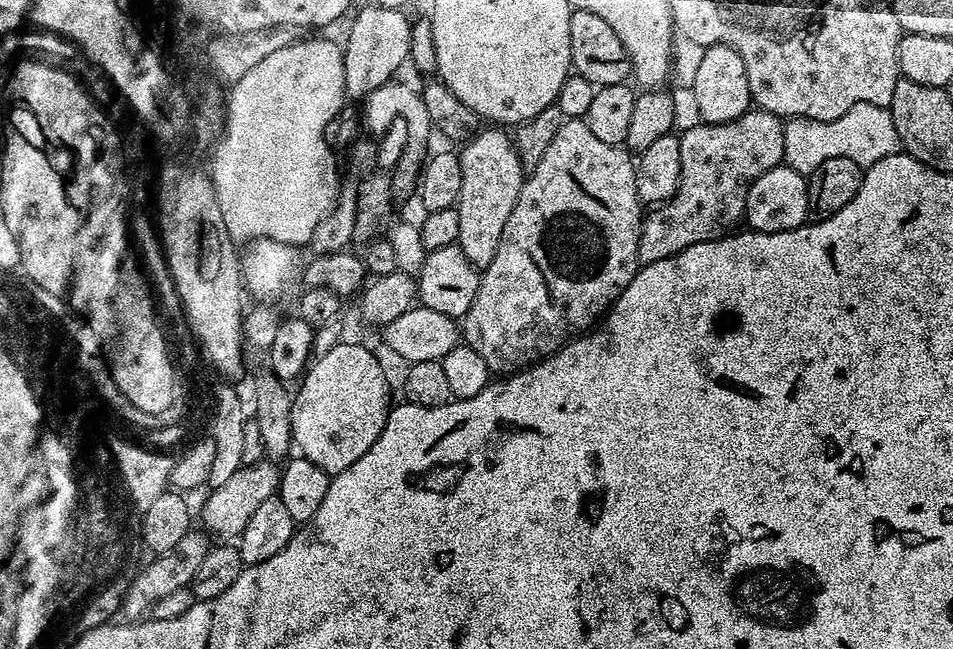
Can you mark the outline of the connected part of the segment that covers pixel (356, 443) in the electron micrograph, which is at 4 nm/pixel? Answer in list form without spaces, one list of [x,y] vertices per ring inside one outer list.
[[[341,342],[309,363],[298,387],[300,389],[295,389],[292,402],[292,443],[295,451],[314,462],[314,466],[322,466],[329,477],[334,477],[346,470],[346,466],[354,466],[354,462],[358,462],[358,458],[362,458],[362,454],[366,454],[366,450],[370,450],[382,434],[390,411],[388,376],[379,358],[366,345]]]

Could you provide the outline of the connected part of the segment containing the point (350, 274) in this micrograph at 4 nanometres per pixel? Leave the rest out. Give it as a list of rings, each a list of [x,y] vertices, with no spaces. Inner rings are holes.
[[[254,240],[247,245],[242,256],[244,287],[247,295],[256,300],[280,300],[284,292],[288,292],[304,276],[304,284],[313,288],[329,288],[342,298],[355,297],[365,287],[366,269],[364,261],[352,250],[330,253],[328,256],[311,257],[304,268],[304,260],[300,257],[301,249],[294,244],[282,244],[273,240]]]

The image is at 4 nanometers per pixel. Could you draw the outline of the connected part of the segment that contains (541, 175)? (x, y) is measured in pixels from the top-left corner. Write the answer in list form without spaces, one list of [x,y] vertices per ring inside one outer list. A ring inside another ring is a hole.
[[[565,119],[562,130],[558,130],[558,134],[554,134],[554,142],[550,142],[550,146],[546,146],[546,154],[542,154],[542,162],[538,162],[538,166],[527,173],[522,190],[518,194],[518,202],[514,202],[514,211],[510,213],[506,227],[502,230],[502,242],[498,242],[498,251],[494,253],[494,262],[490,262],[490,266],[483,269],[478,294],[474,298],[470,310],[462,318],[463,343],[471,346],[485,360],[488,371],[492,374],[515,374],[525,368],[532,367],[533,364],[539,364],[547,356],[553,356],[554,353],[561,351],[565,344],[575,341],[581,334],[587,333],[615,304],[616,299],[626,290],[626,286],[630,286],[630,282],[636,277],[640,264],[638,238],[640,237],[641,223],[642,205],[636,193],[636,165],[633,157],[623,147],[601,142],[583,119]]]

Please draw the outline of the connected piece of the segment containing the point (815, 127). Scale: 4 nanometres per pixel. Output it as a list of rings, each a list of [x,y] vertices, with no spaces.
[[[855,104],[842,114],[842,118],[833,120],[802,120],[792,118],[784,125],[784,163],[789,168],[798,170],[806,178],[812,175],[826,158],[850,158],[850,162],[858,162],[861,166],[867,166],[878,162],[887,156],[897,155],[900,148],[898,130],[894,130],[894,118],[888,108],[874,106],[873,104]]]

